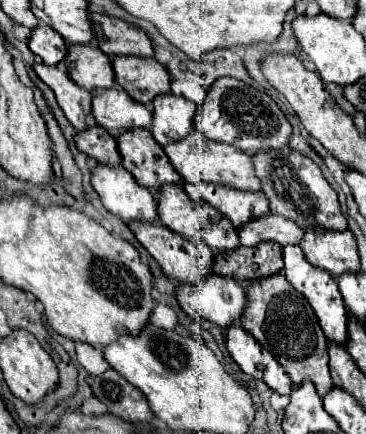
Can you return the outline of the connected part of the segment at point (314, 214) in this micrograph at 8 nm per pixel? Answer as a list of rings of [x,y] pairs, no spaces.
[[[282,148],[282,150],[260,150],[252,156],[258,178],[262,180],[262,192],[270,202],[270,210],[300,224],[304,230],[310,226],[320,226],[324,230],[344,232],[348,228],[346,218],[340,212],[338,196],[326,182],[322,170],[306,156]]]

